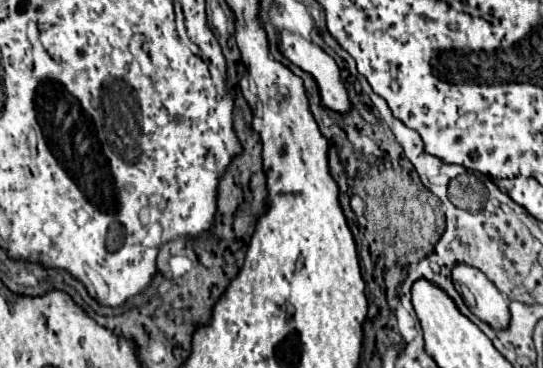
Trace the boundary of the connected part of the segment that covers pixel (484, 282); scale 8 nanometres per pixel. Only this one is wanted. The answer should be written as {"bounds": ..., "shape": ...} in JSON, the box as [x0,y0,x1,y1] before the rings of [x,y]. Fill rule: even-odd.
{"bounds":[453,265,509,329],"shape":[[[455,265],[453,267],[453,285],[463,297],[465,305],[481,321],[493,329],[509,327],[509,301],[497,291],[497,287],[475,267]]]}

